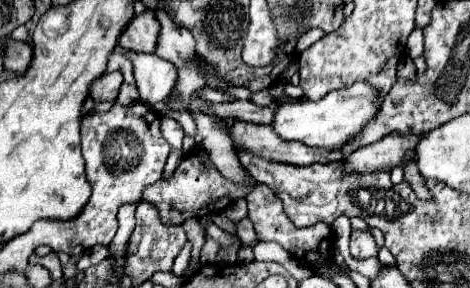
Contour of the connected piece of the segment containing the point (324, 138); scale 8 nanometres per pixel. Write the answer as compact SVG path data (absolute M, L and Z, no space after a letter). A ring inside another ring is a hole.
M355 82L349 88L333 90L325 98L311 102L287 102L281 104L273 114L273 130L281 140L303 142L313 148L343 148L363 128L363 124L377 116L381 104L377 102L377 92L363 82Z

